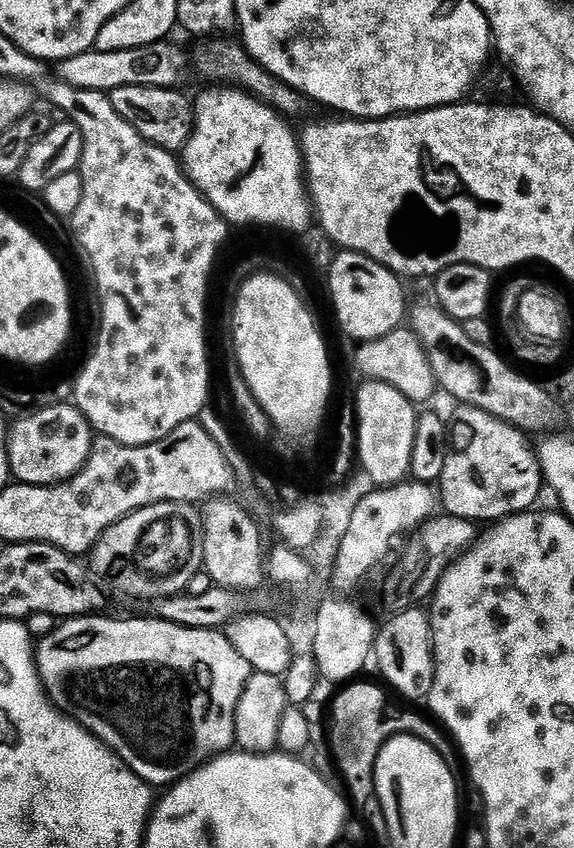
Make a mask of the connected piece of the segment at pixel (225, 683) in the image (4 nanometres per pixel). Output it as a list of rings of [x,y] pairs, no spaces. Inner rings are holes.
[[[89,614],[65,619],[61,623],[64,624],[61,628],[54,629],[41,644],[39,641],[34,652],[36,668],[40,671],[40,680],[49,697],[53,701],[60,702],[65,692],[68,695],[70,707],[77,708],[84,716],[97,716],[98,719],[105,720],[132,747],[133,754],[140,760],[131,761],[130,767],[149,786],[157,786],[156,784],[175,785],[185,776],[190,776],[197,769],[203,768],[209,761],[225,755],[235,745],[238,702],[242,698],[242,690],[246,686],[246,682],[253,673],[251,665],[242,658],[242,654],[235,649],[225,633],[220,630],[215,632],[215,627],[212,626],[189,628],[187,623],[175,624],[172,620],[139,620],[136,616],[130,617],[129,620],[119,620],[116,616],[100,615],[104,614]]]

